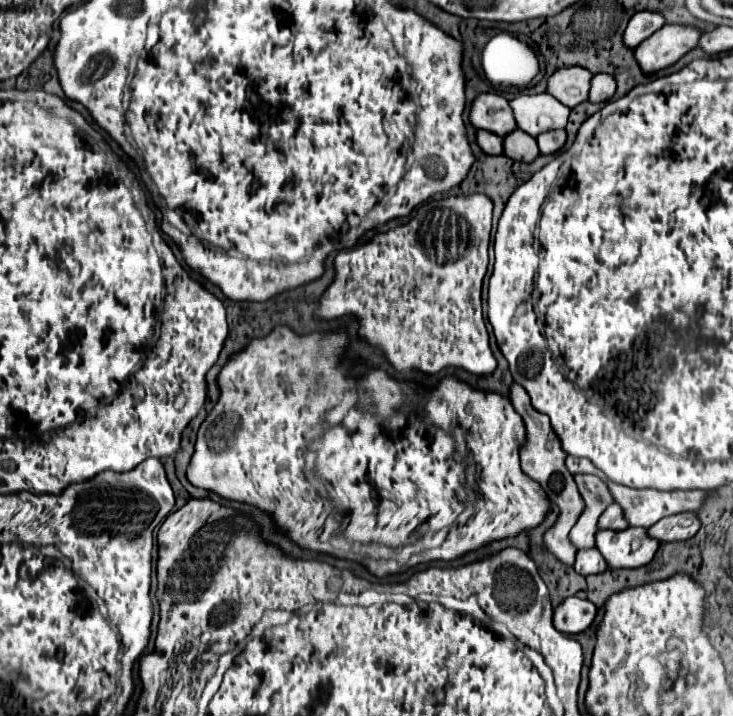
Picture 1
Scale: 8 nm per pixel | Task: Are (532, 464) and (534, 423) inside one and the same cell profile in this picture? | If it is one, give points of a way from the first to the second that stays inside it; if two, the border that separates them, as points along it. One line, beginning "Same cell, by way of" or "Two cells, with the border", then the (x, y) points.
Same cell, by way of (540, 445)

